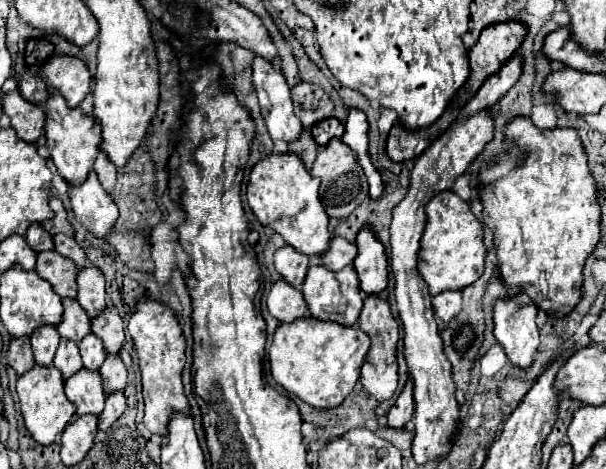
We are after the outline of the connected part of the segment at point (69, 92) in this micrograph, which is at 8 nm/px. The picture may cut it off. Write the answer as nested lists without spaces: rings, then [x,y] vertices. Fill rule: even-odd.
[[[52,56],[42,66],[42,78],[48,86],[62,94],[70,106],[78,106],[90,92],[90,72],[80,58],[74,56]]]

